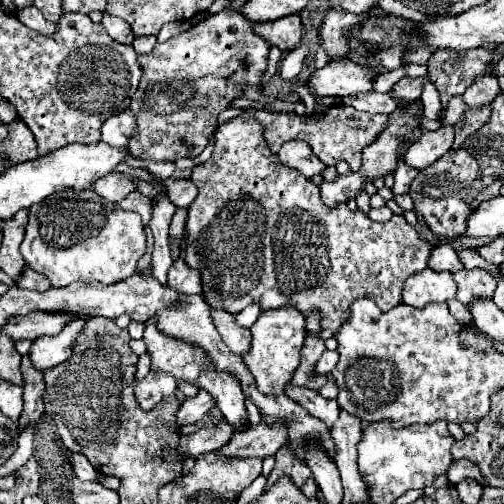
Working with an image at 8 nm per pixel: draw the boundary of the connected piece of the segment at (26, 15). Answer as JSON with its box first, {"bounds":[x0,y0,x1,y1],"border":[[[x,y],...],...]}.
{"bounds":[17,6,55,36],"border":[[[35,6],[23,8],[23,10],[17,14],[17,18],[21,18],[23,24],[27,24],[29,28],[41,32],[43,36],[53,36],[53,32],[55,32],[55,24],[53,24],[53,22],[47,22],[47,20],[43,18],[43,14],[41,14]]]}

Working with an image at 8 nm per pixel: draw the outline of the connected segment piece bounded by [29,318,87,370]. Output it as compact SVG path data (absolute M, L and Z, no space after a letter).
M77 318L77 320L67 322L65 328L57 336L37 338L29 350L33 366L37 370L47 370L65 362L73 354L73 340L77 340L85 322L87 322L85 318Z

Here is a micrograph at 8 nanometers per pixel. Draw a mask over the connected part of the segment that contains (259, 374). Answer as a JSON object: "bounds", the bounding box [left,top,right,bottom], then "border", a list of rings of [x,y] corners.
{"bounds":[243,308,305,394],"border":[[[279,308],[261,312],[257,322],[251,326],[253,342],[251,352],[243,356],[247,368],[251,370],[257,388],[265,394],[285,394],[285,386],[291,382],[291,376],[299,364],[301,348],[305,344],[305,318],[293,308]]]}

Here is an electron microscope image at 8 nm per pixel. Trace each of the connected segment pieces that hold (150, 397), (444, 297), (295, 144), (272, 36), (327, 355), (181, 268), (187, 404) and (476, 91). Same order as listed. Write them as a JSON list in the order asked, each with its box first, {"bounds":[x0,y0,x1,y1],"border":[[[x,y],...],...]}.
[{"bounds":[135,372,177,412],"border":[[[149,372],[141,382],[135,384],[137,402],[145,412],[153,410],[167,396],[175,396],[175,392],[177,392],[177,382],[169,374]]]},{"bounds":[403,268,457,308],"border":[[[425,268],[409,280],[405,280],[403,286],[403,302],[415,308],[421,308],[425,304],[433,302],[447,302],[457,296],[457,284],[449,272],[437,272],[431,268]]]},{"bounds":[277,140,327,178],"border":[[[305,140],[285,142],[277,156],[283,164],[297,168],[305,178],[313,178],[315,174],[321,174],[327,168],[325,164],[321,164],[321,160],[317,160],[317,156],[313,156],[313,150]]]},{"bounds":[253,14,303,52],"border":[[[293,14],[269,24],[253,24],[253,32],[257,32],[257,36],[267,40],[271,46],[277,46],[283,52],[289,52],[301,42],[303,26],[301,26],[299,14]]]},{"bounds":[315,350,337,374],"border":[[[325,350],[315,368],[317,368],[317,374],[329,374],[335,366],[337,366],[337,352],[335,350]]]},{"bounds":[167,260,201,294],"border":[[[183,260],[173,262],[171,270],[169,270],[169,280],[167,280],[169,288],[175,288],[181,294],[195,294],[201,292],[201,280],[199,280],[199,272],[191,270]]]},{"bounds":[175,390,215,428],"border":[[[199,390],[197,396],[185,398],[181,402],[177,414],[175,414],[175,428],[199,422],[209,412],[209,408],[213,408],[213,406],[215,406],[215,402],[205,390]]]},{"bounds":[463,74,499,108],"border":[[[483,74],[477,78],[477,82],[473,82],[465,94],[463,94],[463,100],[467,106],[473,106],[473,108],[479,108],[483,104],[489,104],[495,100],[495,96],[499,94],[499,84],[497,84],[497,78],[493,74]]]}]

